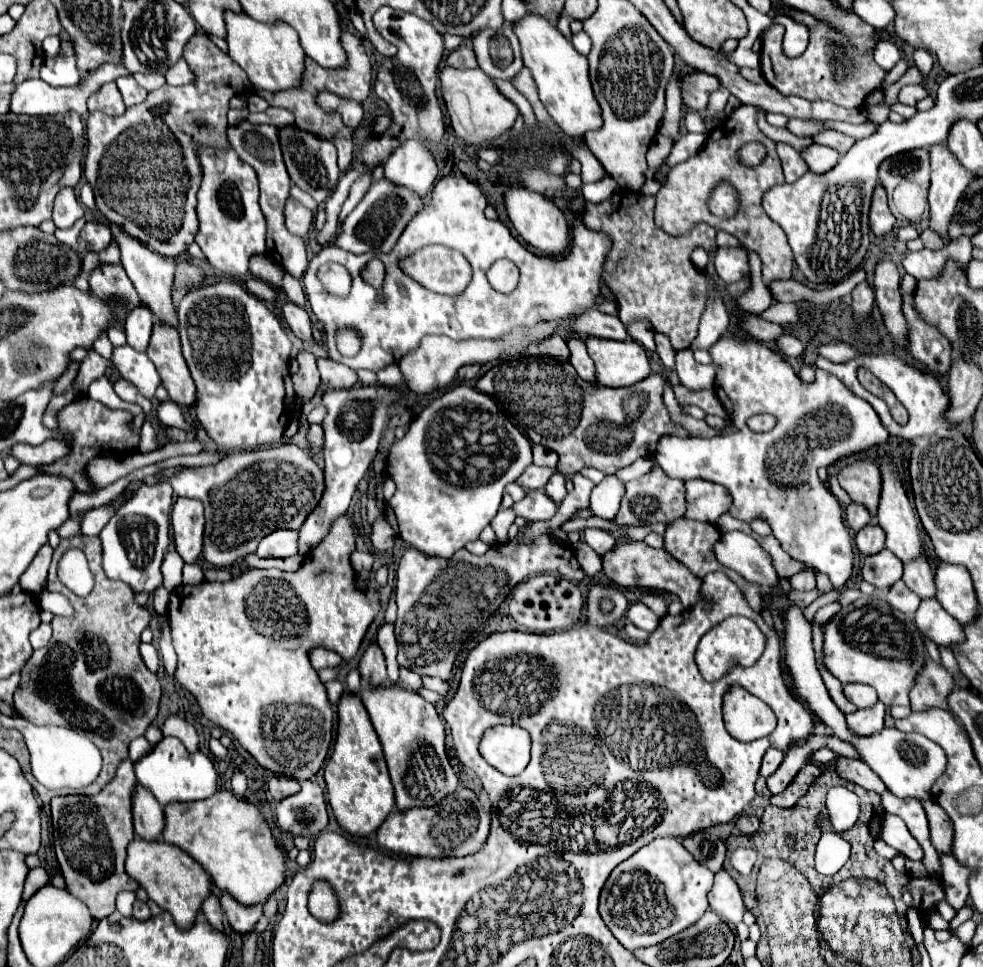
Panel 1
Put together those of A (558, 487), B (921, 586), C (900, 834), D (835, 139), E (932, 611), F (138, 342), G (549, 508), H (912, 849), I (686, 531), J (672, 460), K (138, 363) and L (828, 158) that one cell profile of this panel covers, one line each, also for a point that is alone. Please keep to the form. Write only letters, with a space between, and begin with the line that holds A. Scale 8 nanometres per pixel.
A
B
C H
D
E
F
G
I
J
K
L

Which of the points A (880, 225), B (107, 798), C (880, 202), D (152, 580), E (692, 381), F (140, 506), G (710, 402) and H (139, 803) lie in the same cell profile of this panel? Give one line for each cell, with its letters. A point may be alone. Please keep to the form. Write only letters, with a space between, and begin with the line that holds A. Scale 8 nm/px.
A C
B
D F
E
G
H

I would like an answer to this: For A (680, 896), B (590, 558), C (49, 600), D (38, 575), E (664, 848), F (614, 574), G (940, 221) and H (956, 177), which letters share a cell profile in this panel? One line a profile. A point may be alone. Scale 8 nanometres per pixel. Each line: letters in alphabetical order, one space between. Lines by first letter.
A E
B
C
D
F
G H

